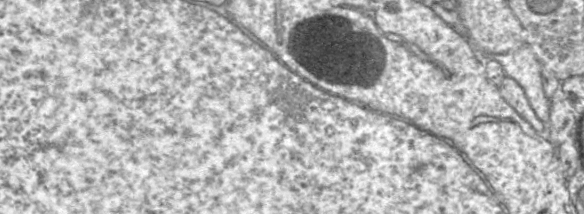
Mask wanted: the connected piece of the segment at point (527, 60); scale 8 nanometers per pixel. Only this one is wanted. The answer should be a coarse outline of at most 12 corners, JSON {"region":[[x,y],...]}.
{"region":[[528,46],[483,54],[503,67],[524,90],[542,134],[551,101],[542,65]]}

